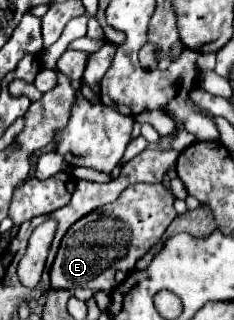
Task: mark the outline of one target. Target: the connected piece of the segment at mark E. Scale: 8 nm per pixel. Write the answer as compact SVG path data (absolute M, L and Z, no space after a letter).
M161 182L157 184L133 184L121 192L121 196L101 206L87 216L79 218L63 236L57 258L51 266L51 286L53 288L89 288L113 290L115 272L133 272L135 264L161 242L163 232L175 218L173 194Z

